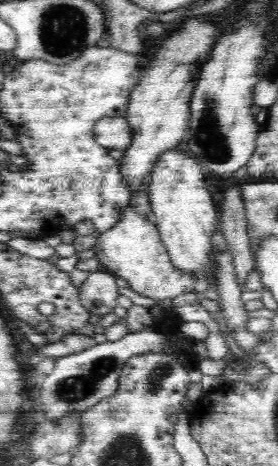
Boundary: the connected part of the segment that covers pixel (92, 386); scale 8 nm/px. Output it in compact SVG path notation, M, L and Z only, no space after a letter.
M151 327L141 332L127 333L117 341L95 344L85 351L57 358L53 371L45 377L39 387L39 410L40 404L43 403L45 419L49 421L67 417L69 413L82 413L116 392L122 369L129 361L129 357L141 355L141 353L143 355L165 353L167 349L169 349L169 342L165 334Z

